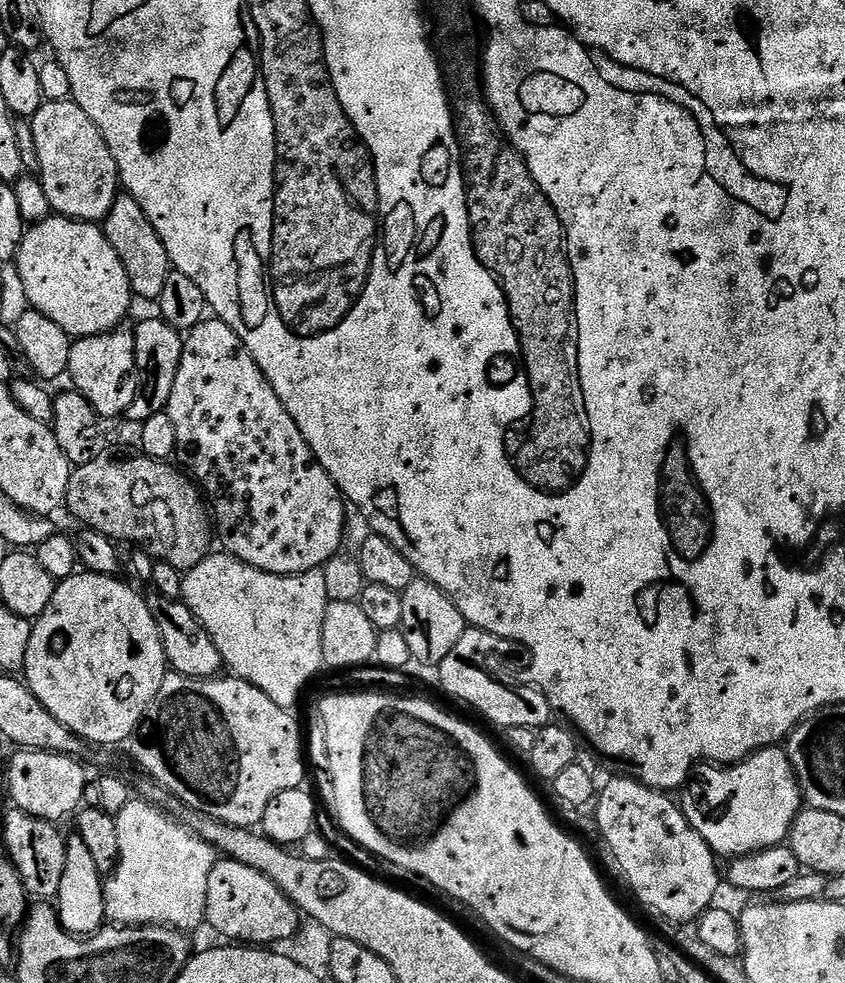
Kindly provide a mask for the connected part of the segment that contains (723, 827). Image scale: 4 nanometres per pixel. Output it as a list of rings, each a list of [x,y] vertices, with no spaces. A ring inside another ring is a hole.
[[[780,746],[757,752],[755,756],[727,770],[720,766],[701,767],[699,771],[689,776],[679,796],[678,805],[690,826],[720,858],[750,856],[768,848],[781,847],[788,839],[788,831],[792,829],[796,815],[802,810],[802,797],[796,775],[792,772],[787,751]]]

